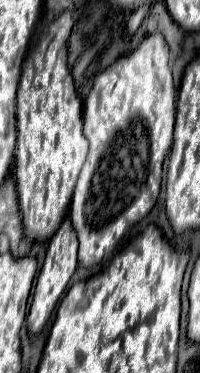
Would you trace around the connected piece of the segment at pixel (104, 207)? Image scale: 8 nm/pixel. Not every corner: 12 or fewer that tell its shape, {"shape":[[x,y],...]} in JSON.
{"shape":[[169,47],[95,77],[69,209],[79,265],[153,209],[173,143]]}

